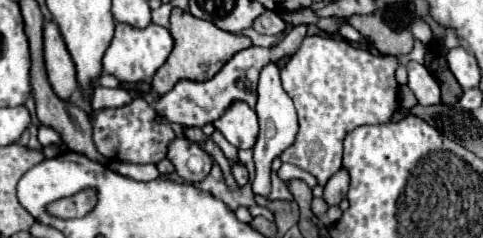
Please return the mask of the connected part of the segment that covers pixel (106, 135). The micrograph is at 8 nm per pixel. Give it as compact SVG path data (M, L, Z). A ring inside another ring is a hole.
M134 97L124 107L102 109L94 119L94 143L98 151L114 161L124 163L158 163L166 157L168 145L176 139L176 133L170 125L156 121L156 111L142 97Z

